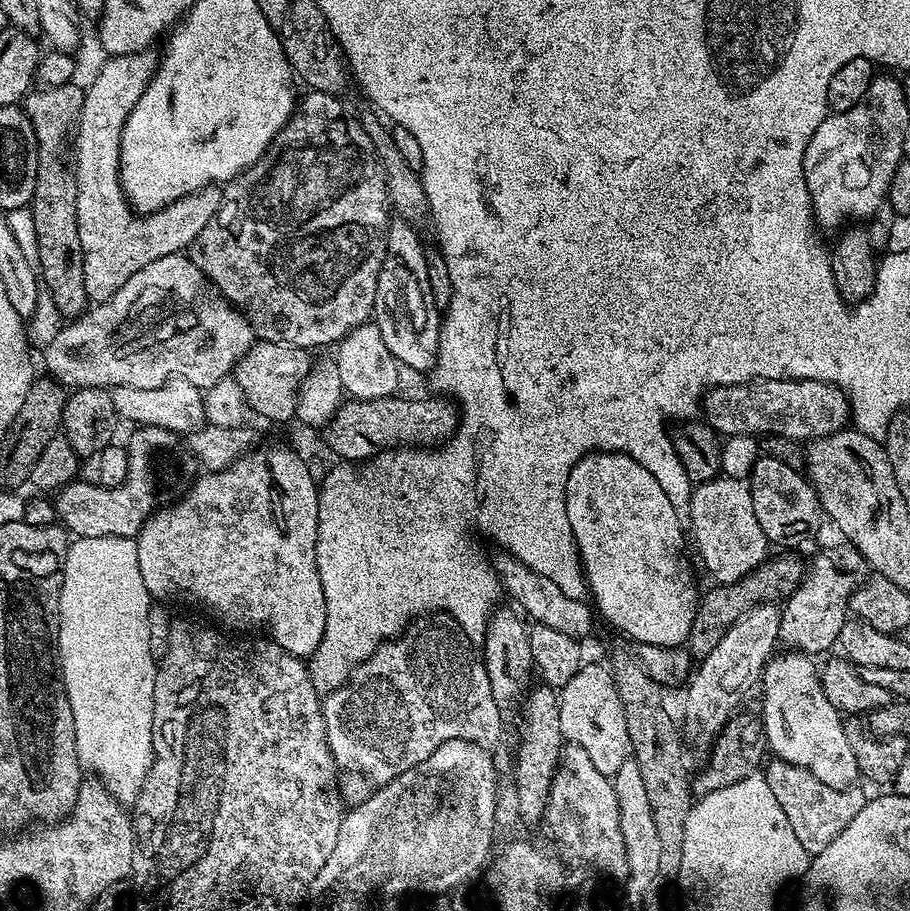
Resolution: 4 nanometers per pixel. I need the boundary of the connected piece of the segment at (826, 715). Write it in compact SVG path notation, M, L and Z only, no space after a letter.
M795 650L781 651L768 661L762 677L764 733L775 759L808 770L826 786L847 789L860 776L858 762L844 733L845 721L840 721L842 713L826 702L816 663L813 657Z

